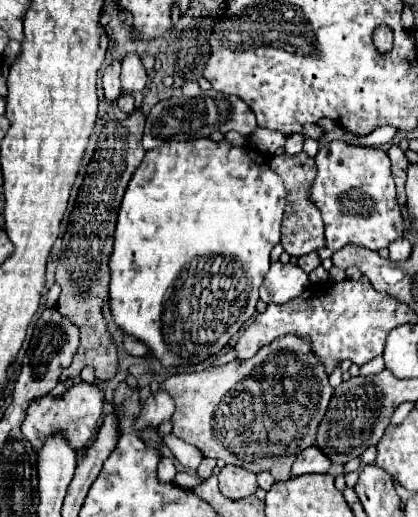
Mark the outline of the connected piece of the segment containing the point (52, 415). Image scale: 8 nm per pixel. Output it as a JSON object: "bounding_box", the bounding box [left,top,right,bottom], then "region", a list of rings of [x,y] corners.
{"bounding_box":[21,382,103,450],"region":[[[77,382],[75,388],[69,388],[61,400],[55,398],[53,394],[47,394],[45,398],[33,402],[27,410],[27,418],[21,426],[21,432],[33,444],[35,450],[39,450],[43,446],[45,438],[53,432],[63,432],[67,436],[67,440],[71,442],[71,446],[75,450],[81,450],[95,438],[99,424],[101,424],[101,416],[103,416],[103,392],[101,392],[101,388],[97,388],[97,384]]]}

